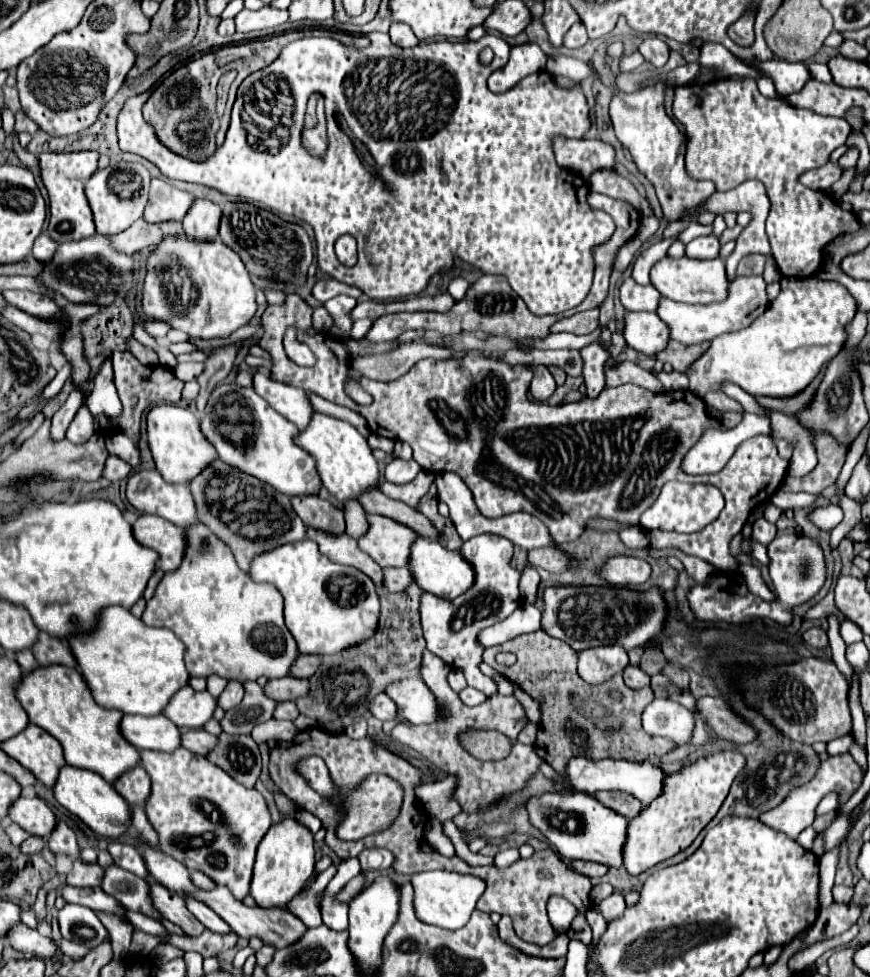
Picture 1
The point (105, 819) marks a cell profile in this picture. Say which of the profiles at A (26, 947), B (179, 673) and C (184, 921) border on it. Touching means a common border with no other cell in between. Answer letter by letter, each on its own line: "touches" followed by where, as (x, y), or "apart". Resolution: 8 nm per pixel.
A: apart
B: apart
C: apart

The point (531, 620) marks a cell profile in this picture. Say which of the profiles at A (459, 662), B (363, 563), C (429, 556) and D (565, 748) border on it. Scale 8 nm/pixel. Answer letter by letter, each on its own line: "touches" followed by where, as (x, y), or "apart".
A: touches (495, 624)
B: apart
C: apart
D: touches (512, 638)

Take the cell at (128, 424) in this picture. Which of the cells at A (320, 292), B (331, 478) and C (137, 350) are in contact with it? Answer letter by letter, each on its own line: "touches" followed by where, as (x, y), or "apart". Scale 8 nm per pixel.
A: apart
B: apart
C: touches (139, 360)

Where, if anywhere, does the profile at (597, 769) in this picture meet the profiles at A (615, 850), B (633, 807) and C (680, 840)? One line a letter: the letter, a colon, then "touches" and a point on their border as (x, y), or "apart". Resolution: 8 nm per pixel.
A: touches (585, 792)
B: touches (622, 792)
C: touches (662, 794)

